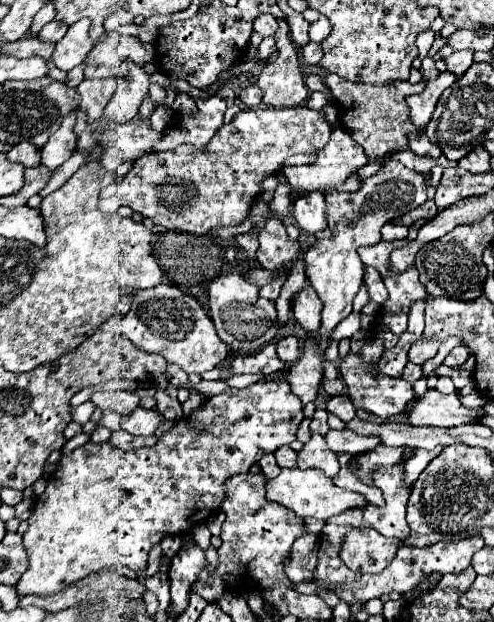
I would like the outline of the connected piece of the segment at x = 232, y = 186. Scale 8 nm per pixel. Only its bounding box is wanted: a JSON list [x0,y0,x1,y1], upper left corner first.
[119,107,331,235]

